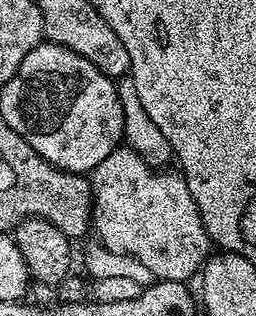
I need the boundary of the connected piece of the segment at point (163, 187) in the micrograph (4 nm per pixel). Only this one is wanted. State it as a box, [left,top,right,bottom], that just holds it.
[91,148,211,283]

